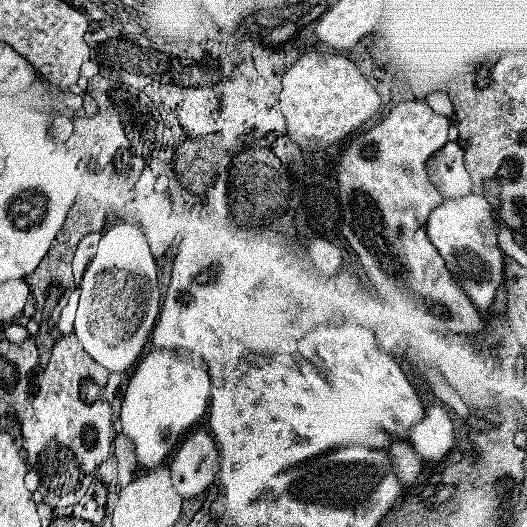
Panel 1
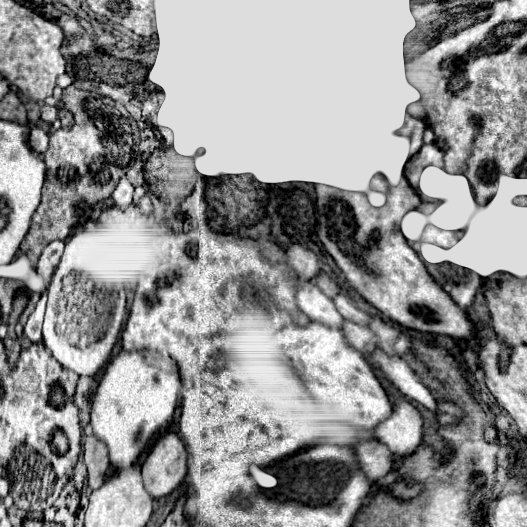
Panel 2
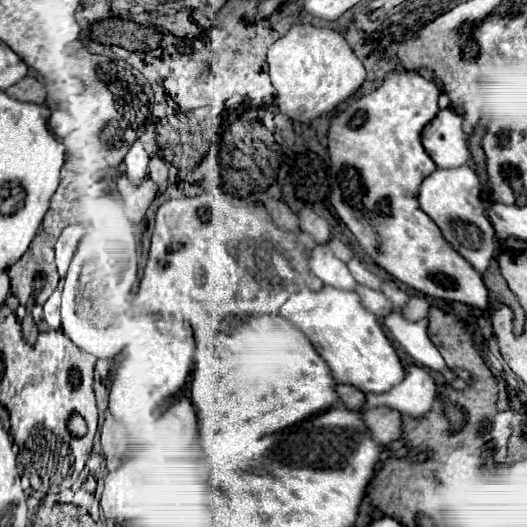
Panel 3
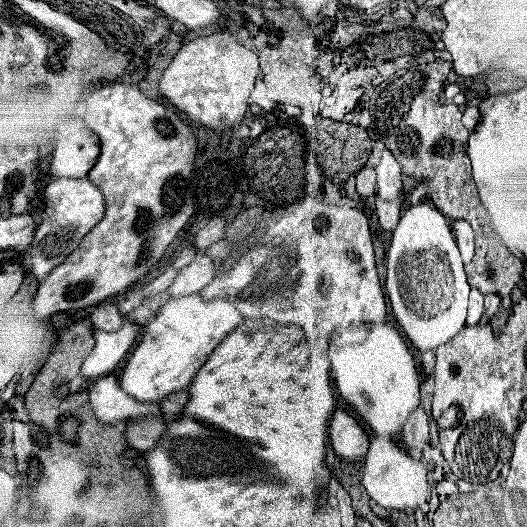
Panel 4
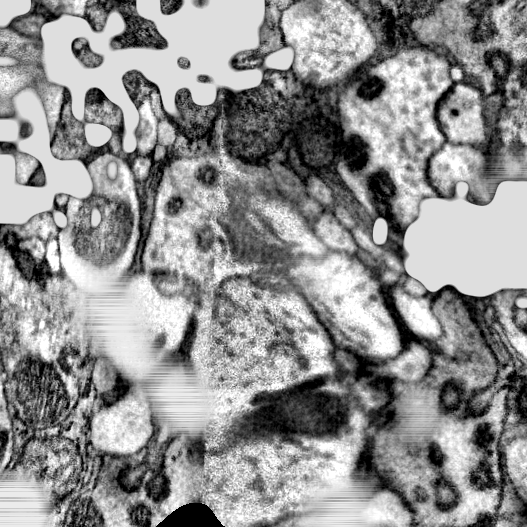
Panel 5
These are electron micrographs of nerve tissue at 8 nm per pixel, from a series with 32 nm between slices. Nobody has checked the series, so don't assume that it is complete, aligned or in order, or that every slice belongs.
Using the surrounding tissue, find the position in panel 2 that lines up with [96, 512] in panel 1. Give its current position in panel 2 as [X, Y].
[67, 516]

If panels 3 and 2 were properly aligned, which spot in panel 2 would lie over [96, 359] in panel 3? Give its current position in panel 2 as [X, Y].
[78, 377]

